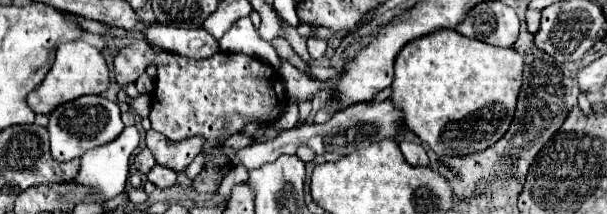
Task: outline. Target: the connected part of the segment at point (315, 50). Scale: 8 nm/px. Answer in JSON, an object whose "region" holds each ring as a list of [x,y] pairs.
{"region":[[[310,37],[308,39],[308,51],[314,59],[320,59],[324,57],[324,51],[326,51],[326,41],[320,39],[320,37]]]}

